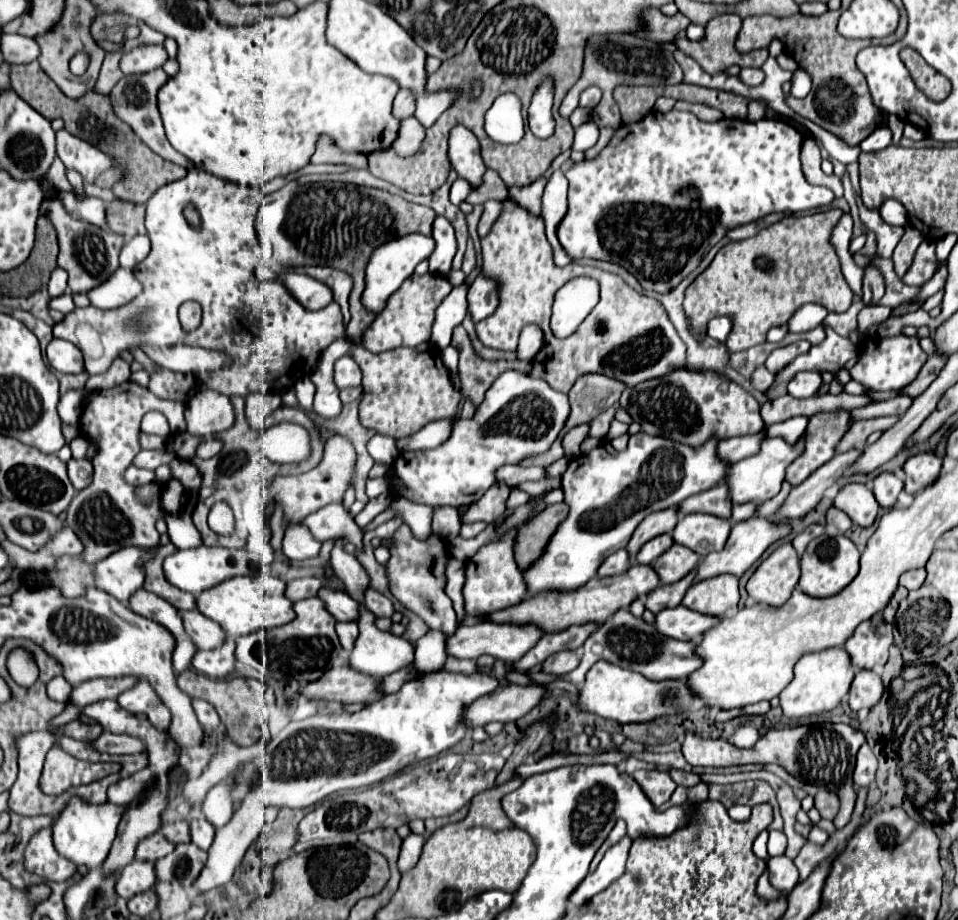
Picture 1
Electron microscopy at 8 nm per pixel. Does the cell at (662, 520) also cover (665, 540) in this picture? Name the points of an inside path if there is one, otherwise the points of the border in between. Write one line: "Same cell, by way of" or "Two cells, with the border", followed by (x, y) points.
Two cells, with the border (638, 564), (638, 561), (636, 560), (637, 553), (639, 553), (640, 548), (649, 539), (654, 539), (657, 535), (662, 535), (663, 533), (671, 534)

